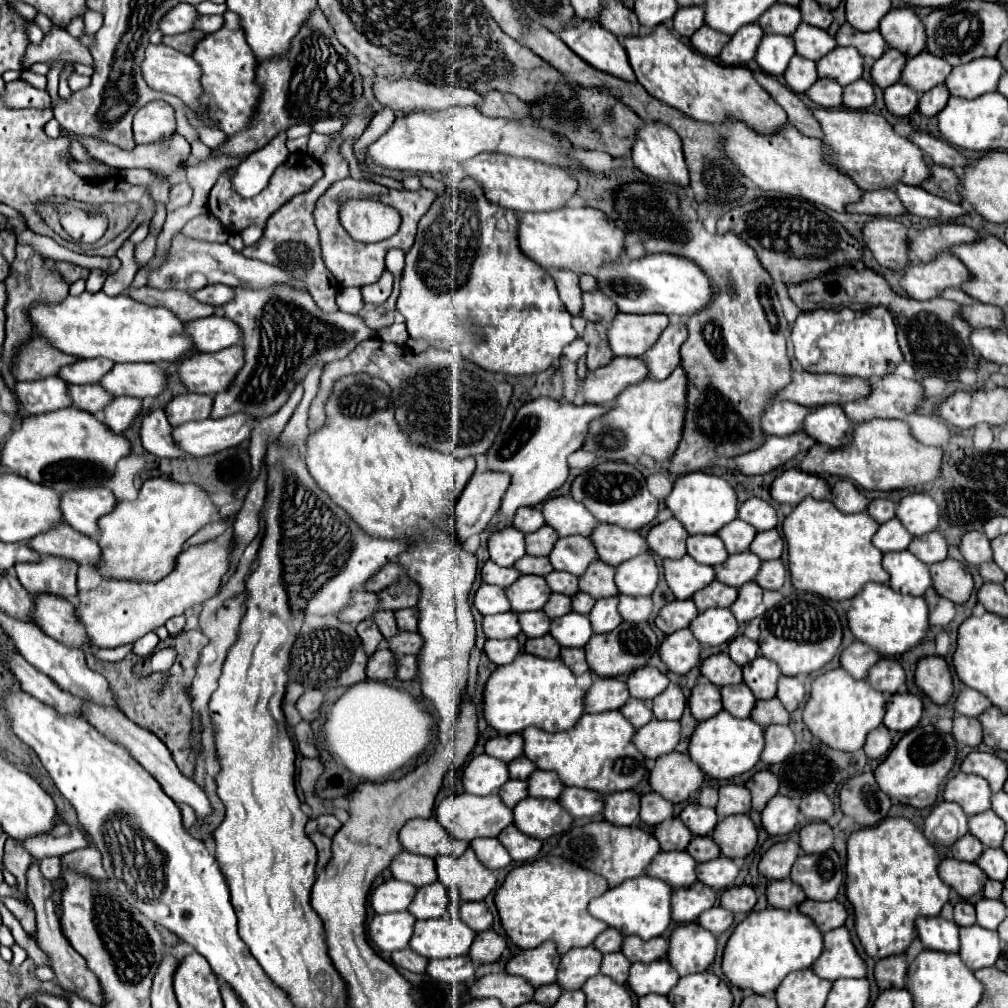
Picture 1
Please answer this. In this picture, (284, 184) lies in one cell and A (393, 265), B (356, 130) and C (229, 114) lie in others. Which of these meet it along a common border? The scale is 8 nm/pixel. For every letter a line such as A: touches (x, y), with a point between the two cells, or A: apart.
A: apart
B: touches (298, 193)
C: apart

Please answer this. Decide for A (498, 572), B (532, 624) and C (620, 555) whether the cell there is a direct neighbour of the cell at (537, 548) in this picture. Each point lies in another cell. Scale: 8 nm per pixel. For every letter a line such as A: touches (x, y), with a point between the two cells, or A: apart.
A: apart
B: apart
C: apart

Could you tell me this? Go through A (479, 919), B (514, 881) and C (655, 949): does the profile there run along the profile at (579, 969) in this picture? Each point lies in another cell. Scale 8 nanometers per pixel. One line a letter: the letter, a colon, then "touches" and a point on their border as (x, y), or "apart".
A: apart
B: touches (576, 946)
C: apart

